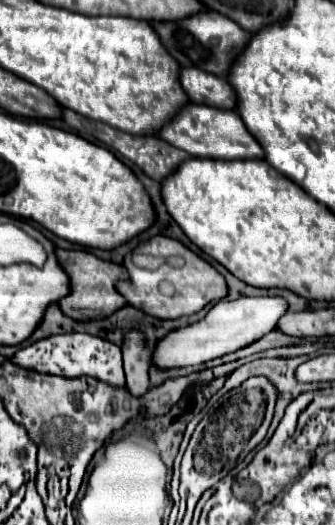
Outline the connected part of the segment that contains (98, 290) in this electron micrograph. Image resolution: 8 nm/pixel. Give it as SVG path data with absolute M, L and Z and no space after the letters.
M55 249L57 261L63 267L63 271L69 277L71 291L59 299L59 307L63 315L75 319L75 321L89 321L99 317L109 317L113 311L125 305L125 299L115 291L117 271L123 271L121 265L115 265L111 261L103 261L87 251L67 251L67 249Z

